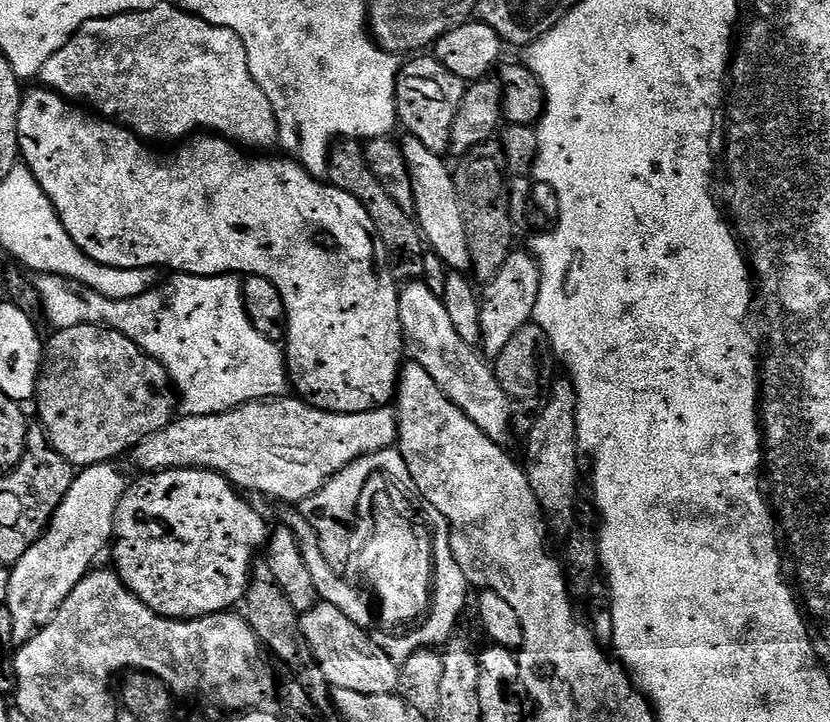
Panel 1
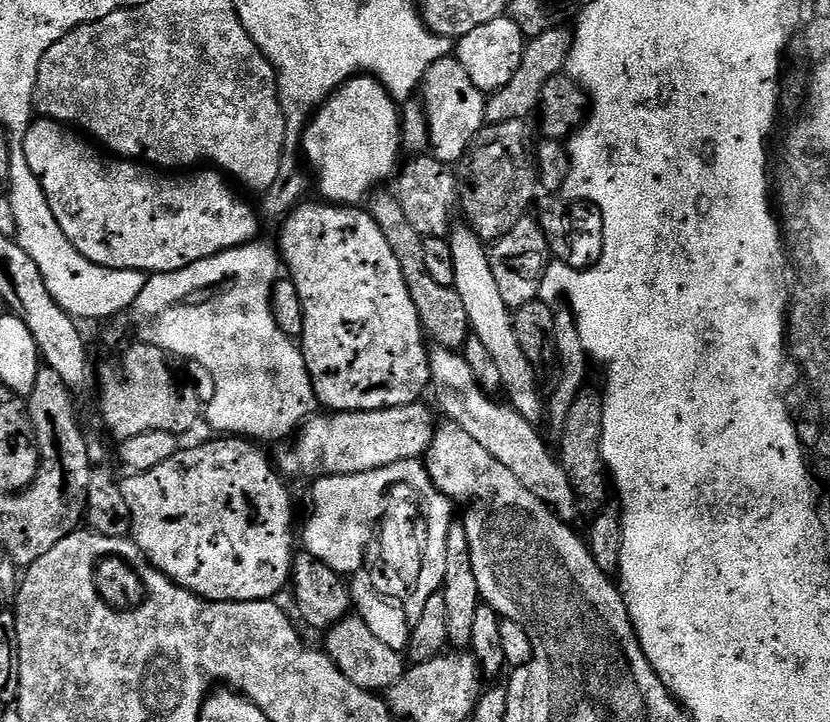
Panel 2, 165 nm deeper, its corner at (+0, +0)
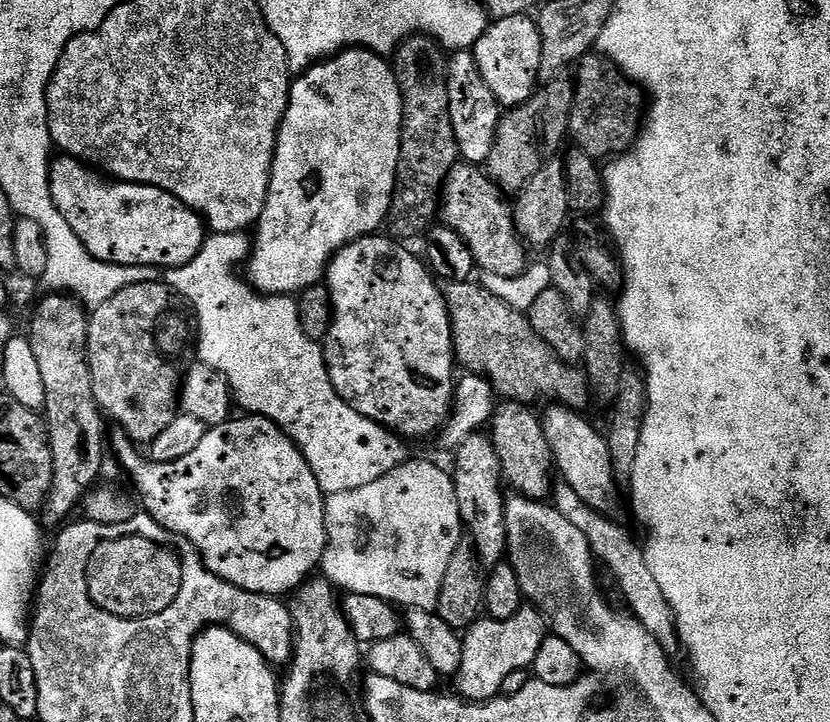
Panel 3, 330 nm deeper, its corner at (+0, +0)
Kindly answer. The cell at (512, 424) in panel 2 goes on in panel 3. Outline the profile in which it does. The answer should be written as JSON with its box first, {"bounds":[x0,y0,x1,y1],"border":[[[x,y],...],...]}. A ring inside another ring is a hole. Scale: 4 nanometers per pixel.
{"bounds":[554,482,678,654],"border":[[[563,482],[555,485],[554,496],[556,492],[556,500],[554,499],[554,507],[558,509],[567,520],[574,526],[578,526],[578,530],[588,539],[588,547],[592,549],[593,557],[597,561],[600,560],[616,575],[616,584],[620,587],[620,592],[624,595],[627,607],[633,616],[639,620],[642,626],[646,626],[646,630],[656,639],[665,653],[672,654],[675,648],[678,648],[678,637],[676,634],[676,621],[672,618],[672,611],[668,608],[662,590],[658,590],[658,582],[654,582],[654,578],[648,573],[648,567],[644,561],[644,554],[641,545],[635,544],[618,525],[615,519],[609,518],[595,512],[582,502],[574,490],[570,490],[568,484]]]}

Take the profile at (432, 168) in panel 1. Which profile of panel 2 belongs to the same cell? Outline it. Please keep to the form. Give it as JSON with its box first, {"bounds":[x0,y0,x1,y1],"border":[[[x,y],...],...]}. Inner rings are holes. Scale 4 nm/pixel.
{"bounds":[447,226,546,425],"border":[[[456,226],[451,229],[447,242],[454,262],[452,287],[455,288],[458,298],[462,298],[462,306],[466,306],[471,335],[476,336],[478,342],[483,342],[487,352],[494,357],[502,378],[503,395],[508,395],[505,396],[507,403],[511,404],[518,414],[522,414],[526,422],[539,425],[546,416],[546,400],[543,395],[540,397],[540,388],[536,385],[533,357],[526,355],[522,346],[518,346],[518,334],[514,334],[512,325],[514,312],[506,306],[506,302],[502,302],[502,293],[494,283],[494,270],[490,270],[489,249],[485,241],[471,228]]]}

